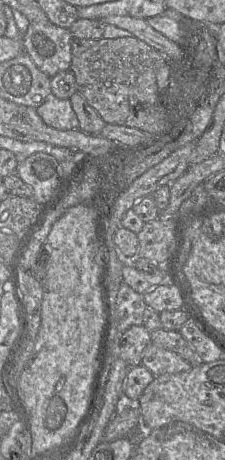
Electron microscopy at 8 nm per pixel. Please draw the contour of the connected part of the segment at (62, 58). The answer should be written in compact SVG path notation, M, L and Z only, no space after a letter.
M30 22L22 40L25 52L37 68L50 78L70 69L73 41L70 29L58 27L53 23Z

